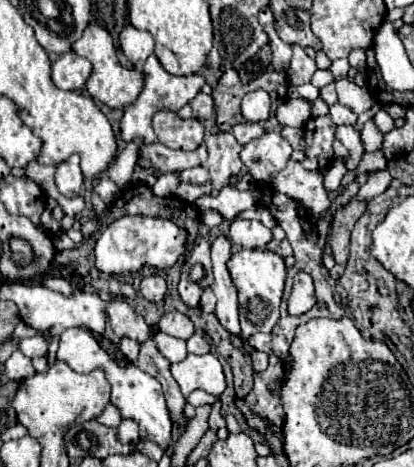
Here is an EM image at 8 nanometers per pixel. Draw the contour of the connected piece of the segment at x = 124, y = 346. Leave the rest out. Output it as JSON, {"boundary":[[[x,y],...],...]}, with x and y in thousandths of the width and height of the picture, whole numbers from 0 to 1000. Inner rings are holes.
{"boundary":[[[295,724],[295,737],[290,737],[290,749],[300,754],[300,762],[329,779],[329,767],[333,767],[333,754],[338,754],[338,737],[314,728],[314,724]]]}

